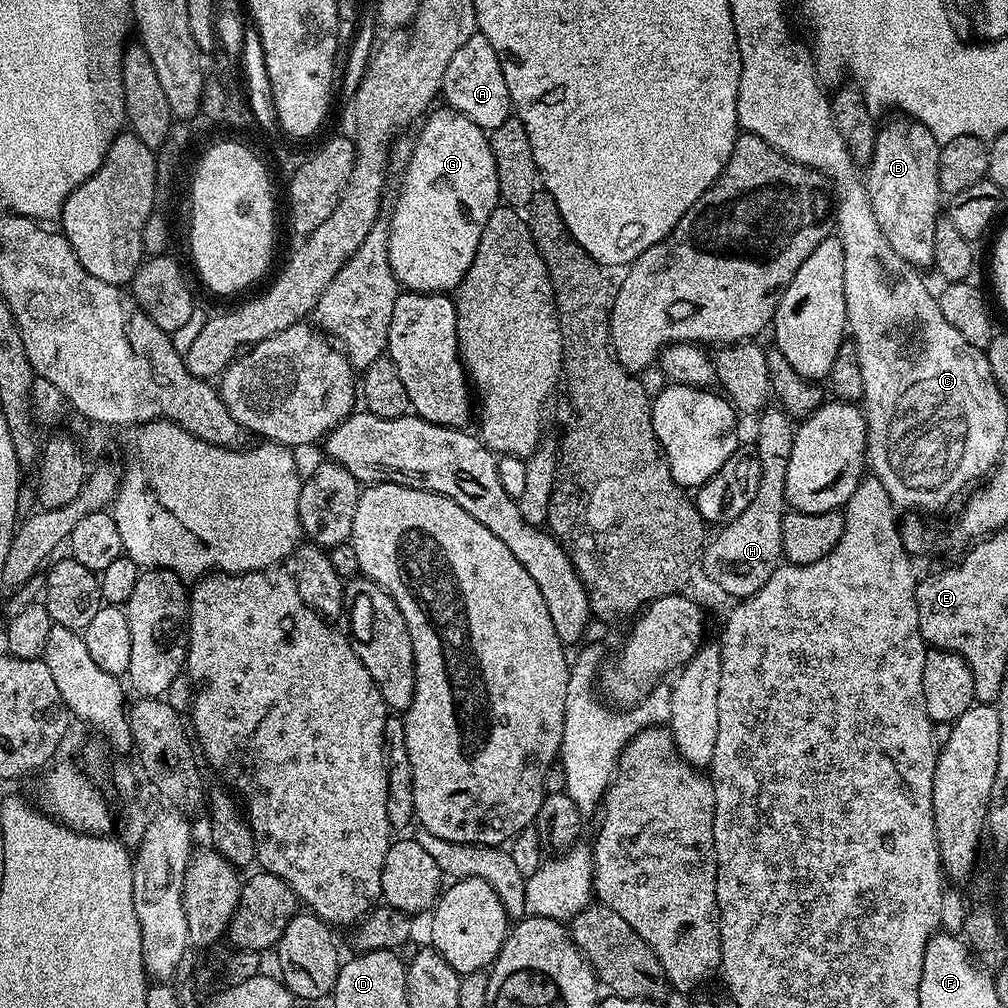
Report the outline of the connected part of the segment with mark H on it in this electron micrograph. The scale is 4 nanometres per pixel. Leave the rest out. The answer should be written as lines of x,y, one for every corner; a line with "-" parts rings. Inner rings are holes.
768,406
759,413
756,422
754,451
760,463
758,494
754,494
754,502
750,502
738,518
723,525
717,531
720,533
707,541
702,552
705,574
735,598
747,598
762,590
762,586
770,582
770,574
781,567
784,550
782,522
786,515
786,470
790,467
790,454
794,450
794,420
783,408

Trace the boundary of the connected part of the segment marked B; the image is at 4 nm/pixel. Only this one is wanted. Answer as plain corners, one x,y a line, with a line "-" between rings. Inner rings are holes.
903,114
897,117
897,120
892,120
889,124
879,125
873,156
866,164
868,197
872,203
874,218
878,218
878,230
886,234
886,242
890,242
890,246
894,246
894,251
902,254
906,262
910,262
915,268
927,270
933,267
934,230
942,212
942,200
940,204
942,191
938,182
938,158
941,145
934,138
934,134
930,134
930,130
926,130
926,126
922,126
917,120

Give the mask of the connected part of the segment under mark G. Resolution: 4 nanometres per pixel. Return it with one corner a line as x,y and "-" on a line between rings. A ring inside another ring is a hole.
440,106
429,111
420,126
420,137
412,148
400,197
392,208
392,228
387,229
388,257
396,283
401,289
421,294
448,294
462,282
466,270
470,270
482,230
486,230
486,218
490,218
492,211
501,203
498,170
490,150
489,133
470,122
466,114

